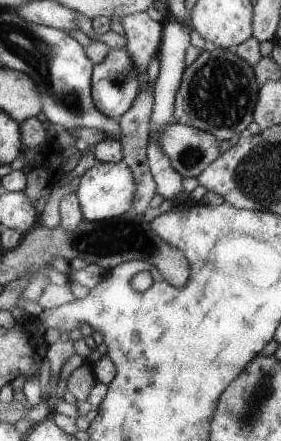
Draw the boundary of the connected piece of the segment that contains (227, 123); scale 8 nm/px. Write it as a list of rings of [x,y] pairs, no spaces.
[[[208,47],[182,76],[176,93],[173,119],[177,123],[210,133],[219,142],[242,136],[252,121],[258,83],[249,63],[229,49]]]

